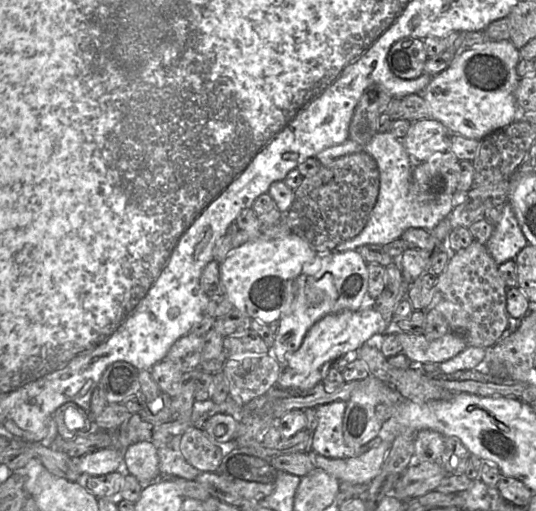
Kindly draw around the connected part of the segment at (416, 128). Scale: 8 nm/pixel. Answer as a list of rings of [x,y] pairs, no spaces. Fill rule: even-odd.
[[[428,116],[412,122],[402,142],[414,162],[424,162],[450,150],[451,136],[441,122]]]

